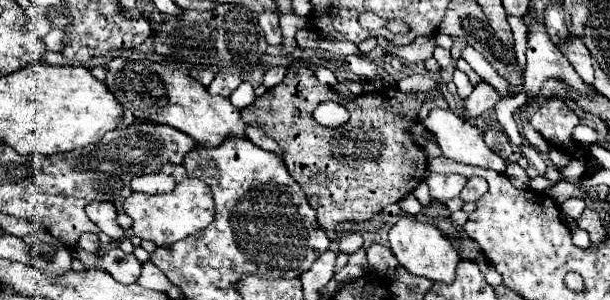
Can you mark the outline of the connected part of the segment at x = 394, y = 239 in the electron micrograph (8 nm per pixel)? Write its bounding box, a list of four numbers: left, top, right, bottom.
[389,215,459,283]

